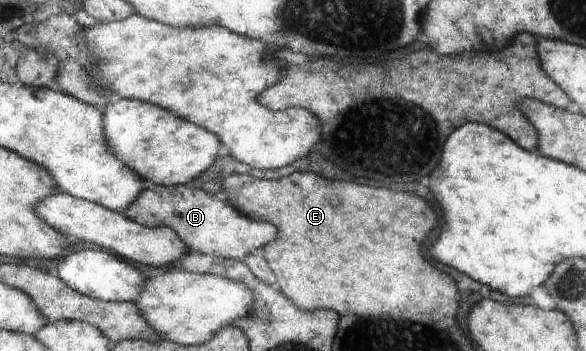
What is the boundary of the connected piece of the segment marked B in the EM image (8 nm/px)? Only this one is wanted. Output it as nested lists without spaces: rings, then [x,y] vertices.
[[[149,185],[123,214],[142,225],[172,228],[173,232],[186,242],[191,252],[229,260],[244,261],[246,256],[260,255],[264,248],[273,244],[279,236],[277,228],[269,221],[249,218],[247,214],[237,211],[223,197],[214,197],[192,185]]]

